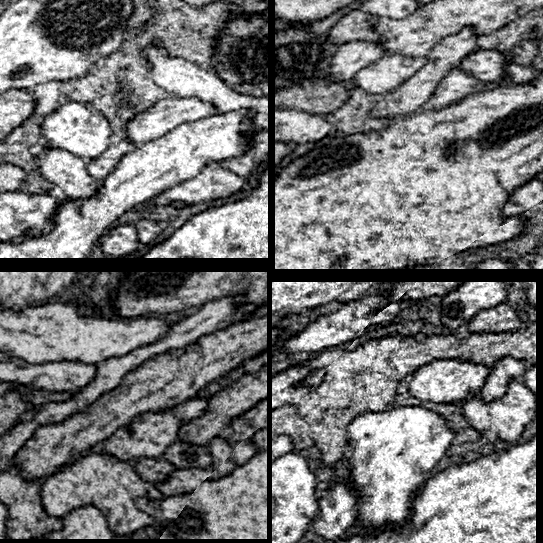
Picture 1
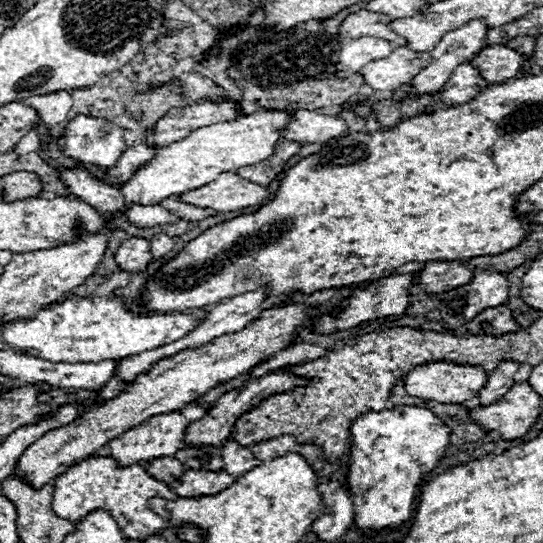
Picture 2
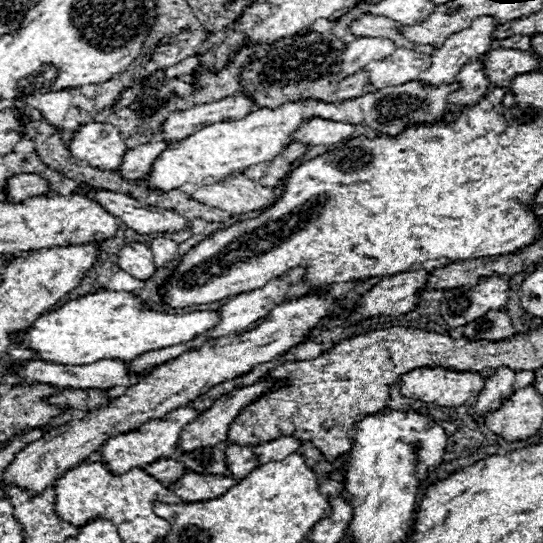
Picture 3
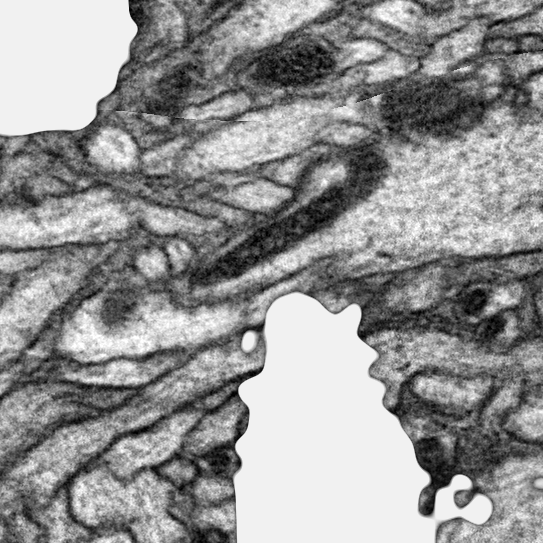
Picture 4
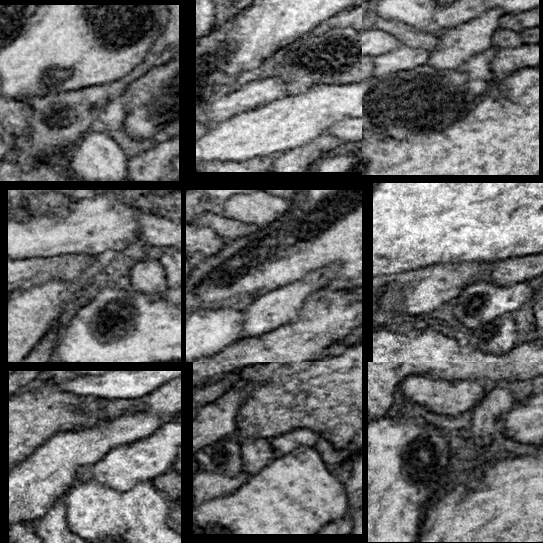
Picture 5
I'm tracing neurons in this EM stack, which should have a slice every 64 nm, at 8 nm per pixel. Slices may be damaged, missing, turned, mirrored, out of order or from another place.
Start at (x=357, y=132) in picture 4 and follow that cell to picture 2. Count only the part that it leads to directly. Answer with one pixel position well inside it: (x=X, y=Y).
(x=309, y=127)

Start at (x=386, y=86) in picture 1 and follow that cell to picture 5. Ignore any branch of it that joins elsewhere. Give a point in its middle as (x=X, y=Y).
(x=406, y=59)

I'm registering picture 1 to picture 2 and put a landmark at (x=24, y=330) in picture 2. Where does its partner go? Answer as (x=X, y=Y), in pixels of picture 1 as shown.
(x=12, y=332)

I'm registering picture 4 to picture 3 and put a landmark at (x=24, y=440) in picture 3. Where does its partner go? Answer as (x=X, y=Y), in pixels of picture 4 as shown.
(x=36, y=438)

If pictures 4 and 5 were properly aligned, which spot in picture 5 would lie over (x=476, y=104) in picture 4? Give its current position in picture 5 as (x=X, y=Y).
(x=459, y=100)

